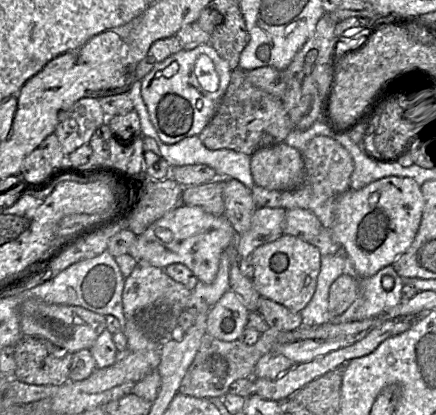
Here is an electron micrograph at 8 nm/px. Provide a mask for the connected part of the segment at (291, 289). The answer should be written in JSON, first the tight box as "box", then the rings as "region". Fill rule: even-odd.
{"box":[251,234,321,313],"region":[[[283,234],[275,241],[259,246],[251,254],[254,267],[252,283],[261,297],[299,313],[310,302],[316,290],[321,256],[320,250],[310,242]]]}

